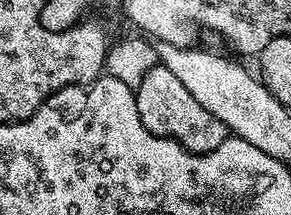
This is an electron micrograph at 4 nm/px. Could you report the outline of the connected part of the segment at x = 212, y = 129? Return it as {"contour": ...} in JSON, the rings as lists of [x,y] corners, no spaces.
{"contour":[[[157,65],[146,73],[146,77],[135,87],[136,104],[138,105],[138,117],[142,117],[142,125],[150,129],[150,133],[161,135],[167,139],[177,139],[188,151],[193,151],[196,155],[205,155],[222,141],[230,138],[230,132],[214,113],[209,113],[207,109],[202,109],[198,101],[194,101],[194,96],[186,90],[186,85],[170,73],[170,69]]]}

